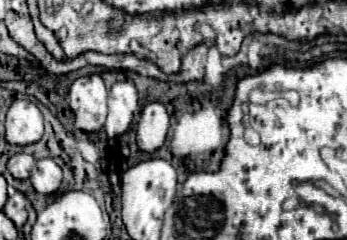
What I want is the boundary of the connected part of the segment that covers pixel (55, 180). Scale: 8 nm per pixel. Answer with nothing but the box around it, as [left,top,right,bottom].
[30,159,62,195]

